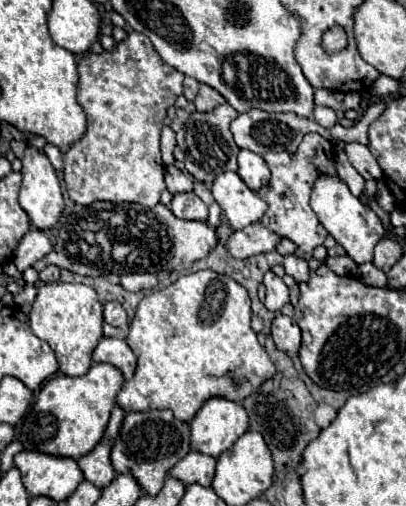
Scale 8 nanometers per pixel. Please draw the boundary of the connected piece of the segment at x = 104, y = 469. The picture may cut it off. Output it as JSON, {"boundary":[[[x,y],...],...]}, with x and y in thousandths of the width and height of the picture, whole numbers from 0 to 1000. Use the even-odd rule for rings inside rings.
{"boundary":[[[283,804],[273,812],[273,828],[264,836],[254,868],[239,875],[239,883],[224,895],[214,895],[200,907],[190,907],[190,919],[204,931],[204,943],[219,955],[229,955],[234,962],[244,962],[244,966],[264,962],[278,951],[278,943],[283,943],[283,927],[273,919],[268,895],[273,895],[273,883],[283,875],[283,864],[293,860],[303,824],[308,824],[308,812],[298,804]]]}

